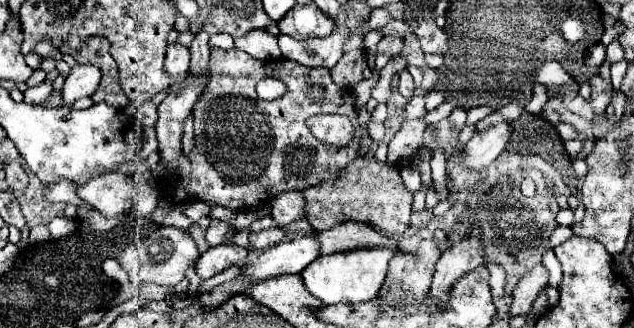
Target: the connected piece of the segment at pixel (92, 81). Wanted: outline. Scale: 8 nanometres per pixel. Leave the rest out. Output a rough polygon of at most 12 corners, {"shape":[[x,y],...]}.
{"shape":[[73,66],[61,90],[65,104],[91,96],[101,70]]}

